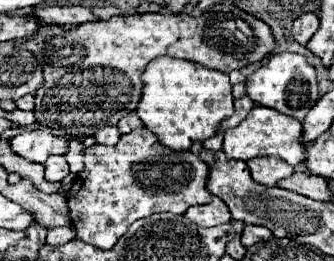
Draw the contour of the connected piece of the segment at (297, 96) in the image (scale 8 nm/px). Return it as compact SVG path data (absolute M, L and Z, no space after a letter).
M275 53L269 57L267 65L259 67L255 73L247 77L247 95L263 107L271 107L279 113L295 117L299 121L305 119L309 109L317 103L317 71L307 63L307 59L299 53Z

